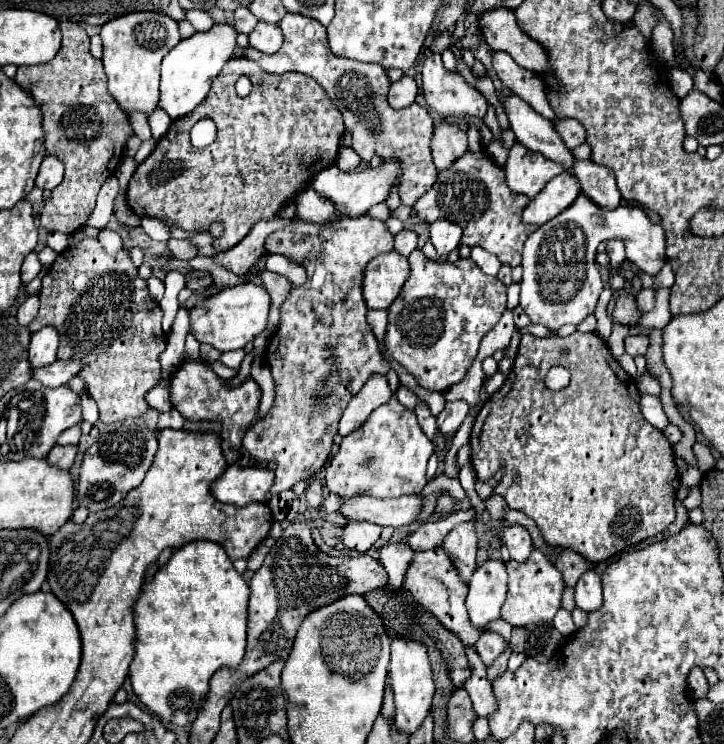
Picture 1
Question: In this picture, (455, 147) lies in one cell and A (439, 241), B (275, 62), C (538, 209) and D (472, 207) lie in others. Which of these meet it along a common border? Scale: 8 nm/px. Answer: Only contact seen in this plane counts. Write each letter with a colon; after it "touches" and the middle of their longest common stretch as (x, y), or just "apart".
A: apart
B: touches (431, 148)
C: apart
D: touches (454, 162)

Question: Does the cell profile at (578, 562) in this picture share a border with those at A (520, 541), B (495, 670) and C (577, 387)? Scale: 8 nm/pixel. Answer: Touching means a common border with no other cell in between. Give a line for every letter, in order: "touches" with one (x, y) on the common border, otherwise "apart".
A: apart
B: apart
C: touches (579, 554)

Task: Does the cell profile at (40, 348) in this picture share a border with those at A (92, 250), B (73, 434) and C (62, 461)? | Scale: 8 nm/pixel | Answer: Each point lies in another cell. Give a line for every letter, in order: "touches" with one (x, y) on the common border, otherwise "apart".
A: touches (58, 336)
B: apart
C: apart

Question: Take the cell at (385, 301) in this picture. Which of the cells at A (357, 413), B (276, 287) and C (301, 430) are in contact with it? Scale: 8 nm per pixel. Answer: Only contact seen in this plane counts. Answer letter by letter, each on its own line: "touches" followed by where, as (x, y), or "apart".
A: apart
B: apart
C: touches (363, 277)

